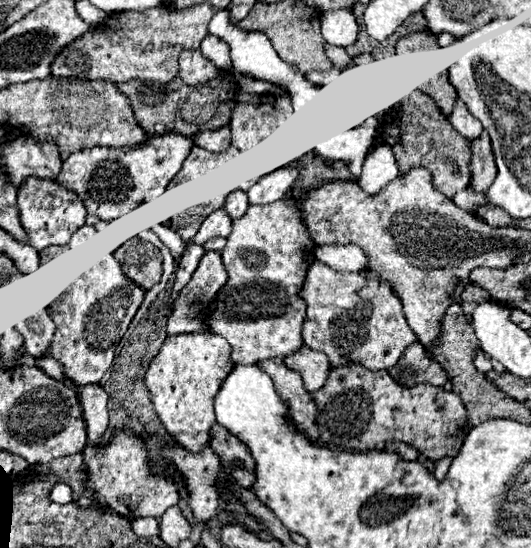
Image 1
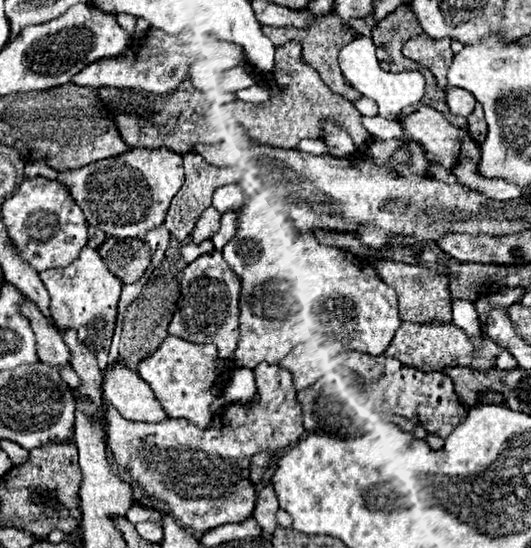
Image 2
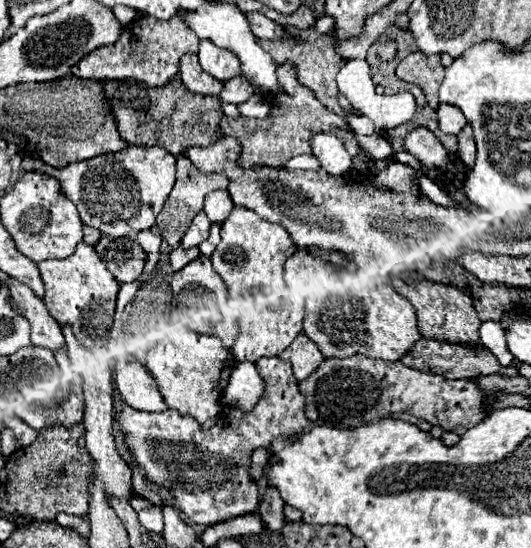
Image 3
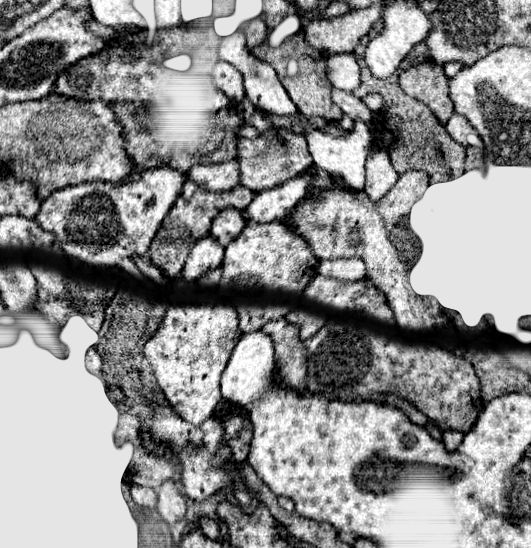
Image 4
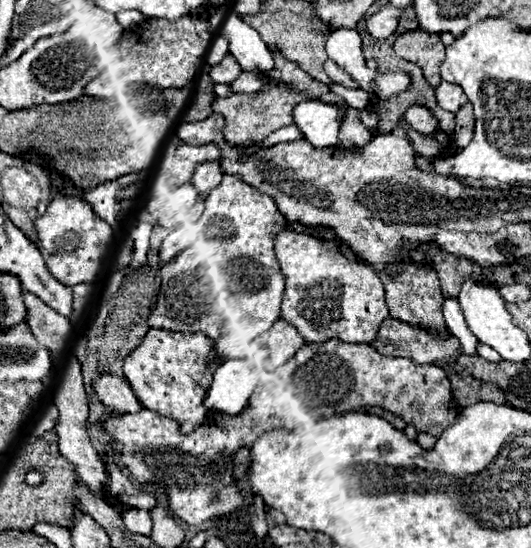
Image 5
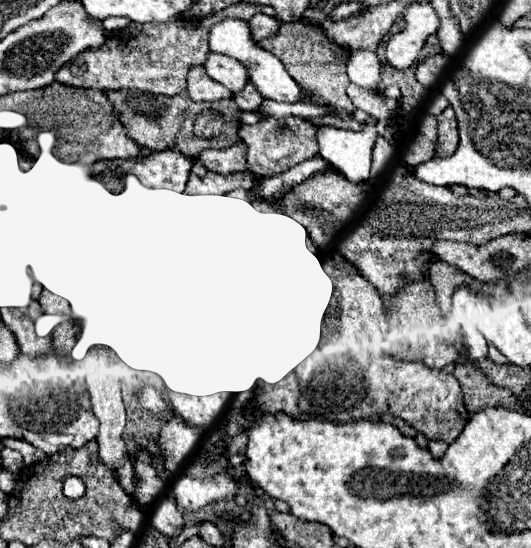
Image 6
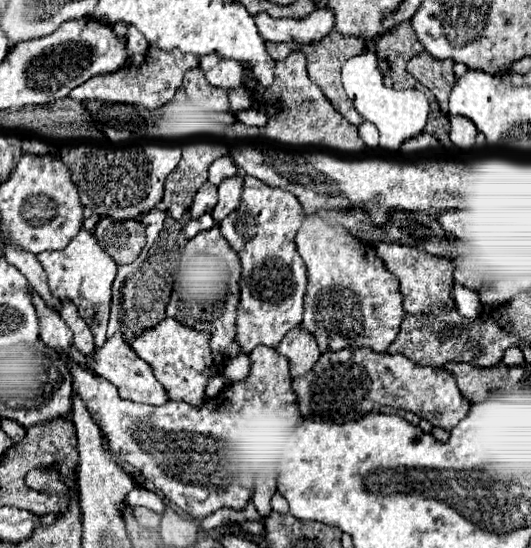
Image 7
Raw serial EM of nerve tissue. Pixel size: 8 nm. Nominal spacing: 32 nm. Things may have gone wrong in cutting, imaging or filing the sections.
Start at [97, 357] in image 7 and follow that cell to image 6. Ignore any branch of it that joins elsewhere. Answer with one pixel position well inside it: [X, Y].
[152, 401]

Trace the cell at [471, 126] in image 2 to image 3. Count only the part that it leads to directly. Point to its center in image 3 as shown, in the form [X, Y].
[467, 144]

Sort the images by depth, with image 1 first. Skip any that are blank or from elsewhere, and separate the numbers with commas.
1, 4, 6, 5, 3, 2, 7

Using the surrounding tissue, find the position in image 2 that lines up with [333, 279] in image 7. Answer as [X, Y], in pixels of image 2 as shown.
[327, 290]

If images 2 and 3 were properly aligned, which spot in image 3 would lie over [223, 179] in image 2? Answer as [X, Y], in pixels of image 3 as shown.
[210, 184]

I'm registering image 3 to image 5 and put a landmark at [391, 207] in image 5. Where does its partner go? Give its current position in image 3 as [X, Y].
[406, 239]

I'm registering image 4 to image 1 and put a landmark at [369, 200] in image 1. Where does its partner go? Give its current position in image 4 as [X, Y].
[374, 210]

